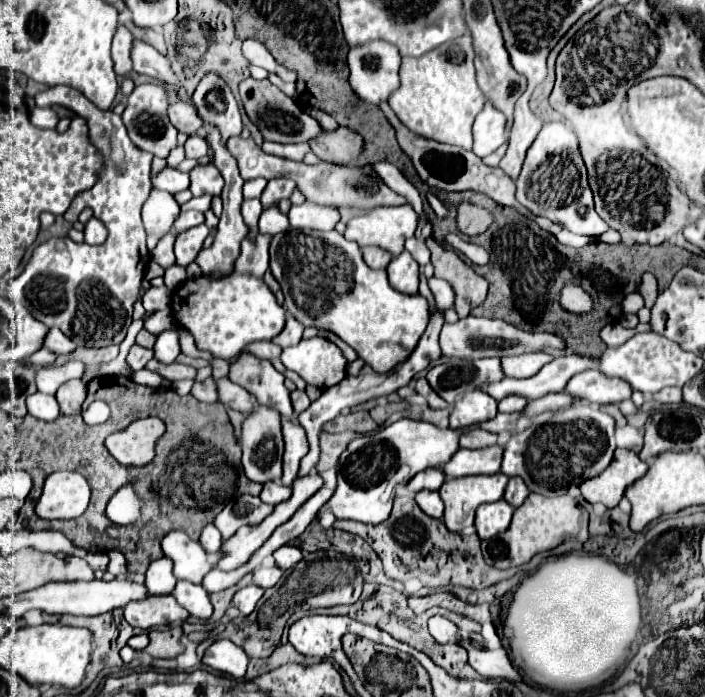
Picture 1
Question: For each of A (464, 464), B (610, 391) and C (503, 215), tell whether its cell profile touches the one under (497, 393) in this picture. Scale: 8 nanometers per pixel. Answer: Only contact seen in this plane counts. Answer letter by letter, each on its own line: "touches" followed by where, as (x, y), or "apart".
A: apart
B: touches (572, 376)
C: touches (583, 355)

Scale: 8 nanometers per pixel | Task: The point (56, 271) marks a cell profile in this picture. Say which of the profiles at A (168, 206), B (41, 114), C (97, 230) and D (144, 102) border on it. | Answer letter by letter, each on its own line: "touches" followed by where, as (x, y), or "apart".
A: touches (141, 214)
B: touches (44, 105)
C: touches (106, 237)
D: touches (132, 141)

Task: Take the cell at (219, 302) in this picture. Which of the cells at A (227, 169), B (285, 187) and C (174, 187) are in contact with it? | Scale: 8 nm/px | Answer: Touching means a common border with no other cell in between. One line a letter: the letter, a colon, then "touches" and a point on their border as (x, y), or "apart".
A: touches (215, 276)
B: apart
C: apart

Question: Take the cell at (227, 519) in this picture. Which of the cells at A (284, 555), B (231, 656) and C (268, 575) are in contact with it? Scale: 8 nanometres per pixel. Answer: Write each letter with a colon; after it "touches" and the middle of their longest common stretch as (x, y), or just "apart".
A: apart
B: apart
C: apart

